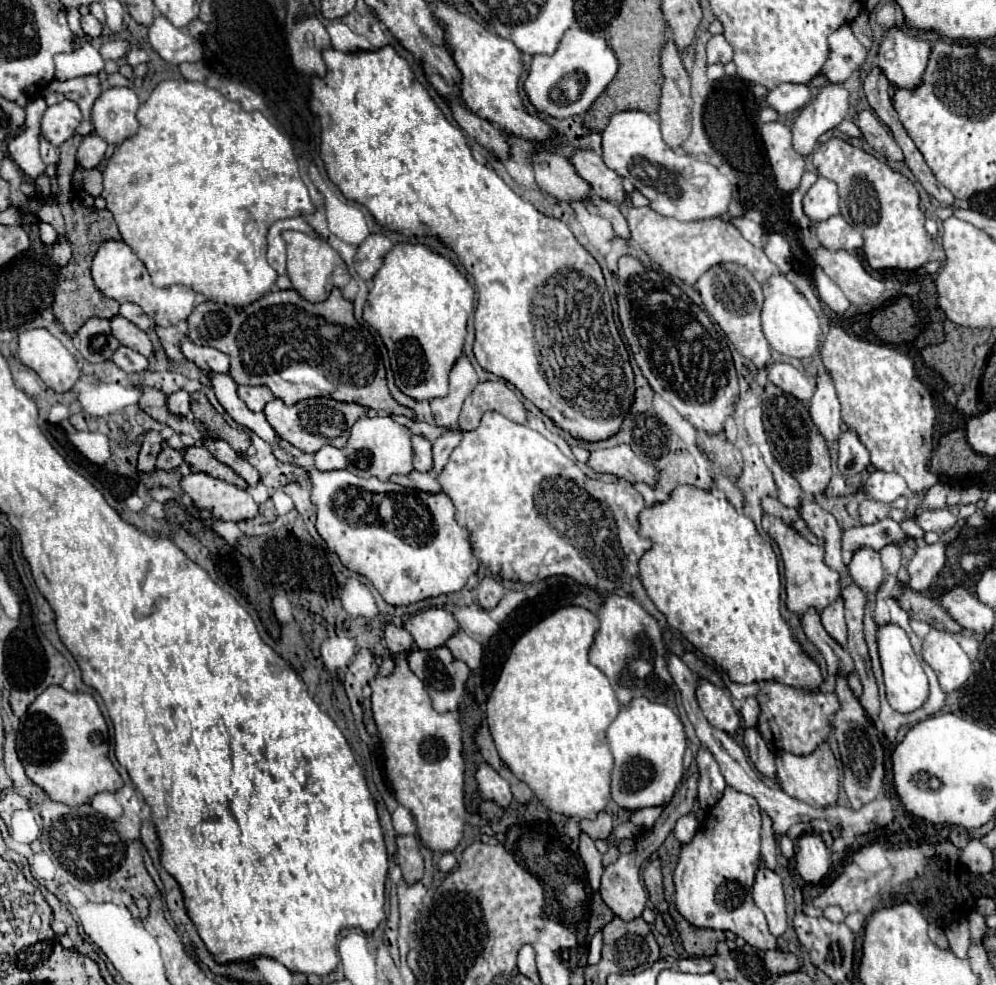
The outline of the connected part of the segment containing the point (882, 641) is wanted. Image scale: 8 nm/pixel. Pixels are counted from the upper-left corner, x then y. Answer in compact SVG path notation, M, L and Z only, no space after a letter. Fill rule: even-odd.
M886 624L878 628L878 652L884 670L884 684L886 684L886 698L890 706L900 714L910 714L928 700L928 678L922 670L920 660L916 658L906 632L896 624Z

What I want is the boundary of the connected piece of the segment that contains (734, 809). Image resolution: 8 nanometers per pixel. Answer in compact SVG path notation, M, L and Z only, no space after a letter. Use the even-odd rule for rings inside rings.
M726 786L724 796L706 812L692 842L684 844L674 870L676 906L680 914L698 928L732 930L748 944L770 950L778 948L770 934L766 916L752 900L754 868L760 852L760 808L754 796Z

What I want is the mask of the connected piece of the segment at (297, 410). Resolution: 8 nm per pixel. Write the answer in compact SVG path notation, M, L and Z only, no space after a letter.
M276 398L266 404L264 414L268 414L270 426L288 440L292 446L296 446L302 452L316 452L324 444L332 444L336 448L344 448L348 440L348 432L354 426L354 422L364 414L364 408L360 404L348 404L348 402L338 402L332 398L306 398L300 400L294 406L286 406L282 402L276 402Z

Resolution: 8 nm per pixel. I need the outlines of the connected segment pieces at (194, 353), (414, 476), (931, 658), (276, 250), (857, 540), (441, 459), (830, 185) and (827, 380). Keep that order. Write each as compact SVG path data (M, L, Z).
M186 340L182 344L182 352L188 360L196 362L196 366L204 372L204 374L228 374L230 370L230 358L228 354L216 350L216 348L210 348L210 346L196 346L194 342Z
M412 470L410 474L394 474L390 476L390 482L394 484L402 484L406 488L416 488L416 490L424 490L424 492L440 492L440 484L432 474L422 474L418 470Z
M932 628L928 632L928 636L922 640L922 658L936 672L946 694L960 688L972 672L970 658L960 648L958 640L944 630Z
M304 218L278 220L268 232L268 260L278 274L286 274L286 244L282 238L284 230L302 230L308 236L318 236Z
M884 518L876 524L870 526L856 526L848 528L842 532L842 560L844 566L852 560L854 552L860 548L876 548L876 546L886 546L890 542L900 542L904 540L906 534L902 532L900 524L894 522L892 518Z
M448 428L434 440L434 470L432 470L434 476L438 476L442 472L450 452L460 444L462 436L464 436L464 432L460 428Z
M818 178L816 184L804 196L804 214L812 222L822 222L840 212L840 196L834 182L826 178Z
M820 374L816 378L816 392L810 400L810 416L826 442L836 442L840 438L840 402L836 398L834 382L828 374Z

